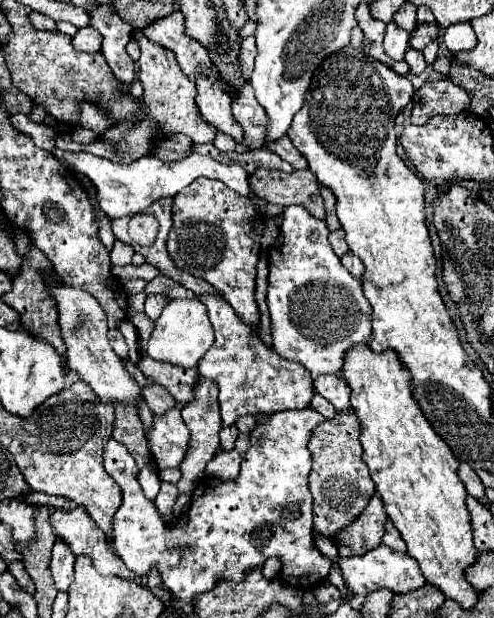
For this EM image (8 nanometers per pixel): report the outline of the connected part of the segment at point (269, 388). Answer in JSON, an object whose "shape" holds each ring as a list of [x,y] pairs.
{"shape":[[[200,297],[200,301],[208,307],[216,341],[200,359],[198,371],[202,377],[212,379],[220,389],[218,399],[224,425],[232,425],[242,415],[278,413],[286,409],[304,409],[310,405],[314,387],[310,373],[306,373],[302,365],[286,361],[266,347],[256,331],[238,321],[234,309],[230,309],[230,303],[222,297]]]}

